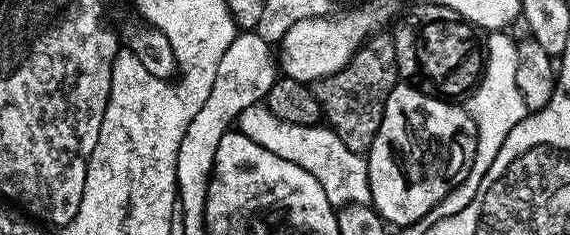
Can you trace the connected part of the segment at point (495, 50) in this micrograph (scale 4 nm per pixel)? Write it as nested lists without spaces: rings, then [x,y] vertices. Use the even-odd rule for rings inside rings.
[[[505,35],[494,36],[487,44],[485,41],[484,63],[480,75],[474,87],[465,93],[460,107],[469,129],[472,130],[474,145],[469,175],[476,177],[484,171],[484,166],[488,166],[488,158],[496,154],[496,146],[500,146],[500,134],[504,134],[504,130],[508,130],[508,124],[524,111],[524,105],[520,102],[520,93],[512,82],[512,50],[510,41]]]

